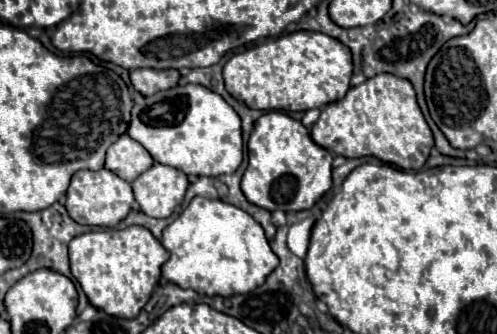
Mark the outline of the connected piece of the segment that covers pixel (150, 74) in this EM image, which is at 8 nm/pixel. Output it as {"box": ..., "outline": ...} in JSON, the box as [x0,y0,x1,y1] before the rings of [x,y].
{"box":[130,68,180,96],"outline":[[[138,68],[138,70],[130,72],[130,82],[142,96],[152,96],[154,92],[168,90],[168,88],[176,86],[178,80],[180,80],[180,74],[176,70]]]}

